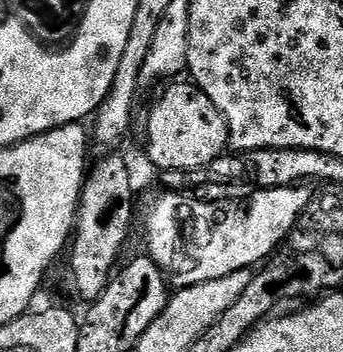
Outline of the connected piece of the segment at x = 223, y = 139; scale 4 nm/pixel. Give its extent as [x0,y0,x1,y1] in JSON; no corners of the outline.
[147,82,231,171]

